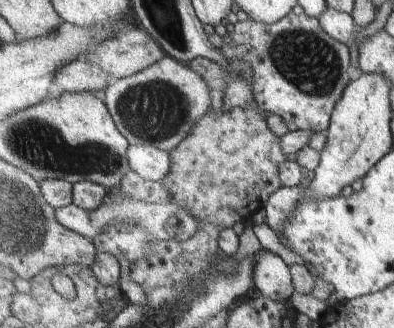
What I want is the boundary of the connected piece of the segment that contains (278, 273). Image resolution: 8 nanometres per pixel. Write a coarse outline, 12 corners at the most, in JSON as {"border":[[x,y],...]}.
{"border":[[267,249],[258,254],[254,285],[290,302],[297,291],[290,266]]}

